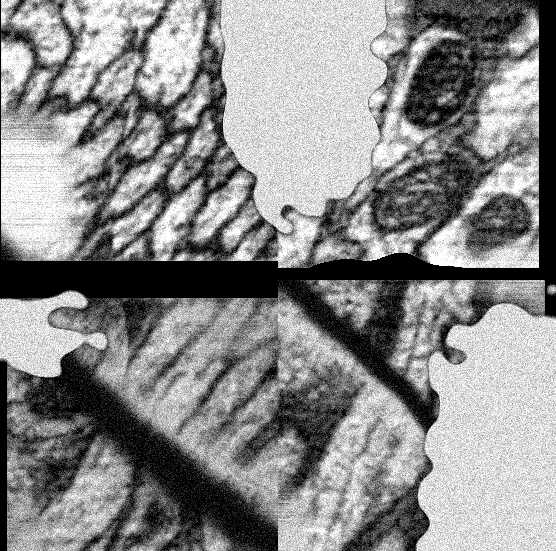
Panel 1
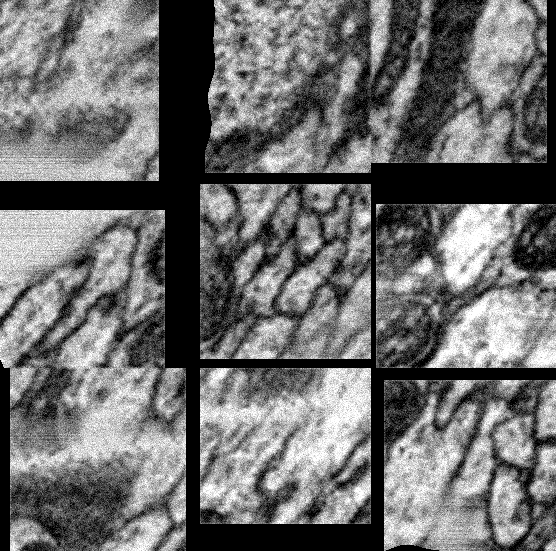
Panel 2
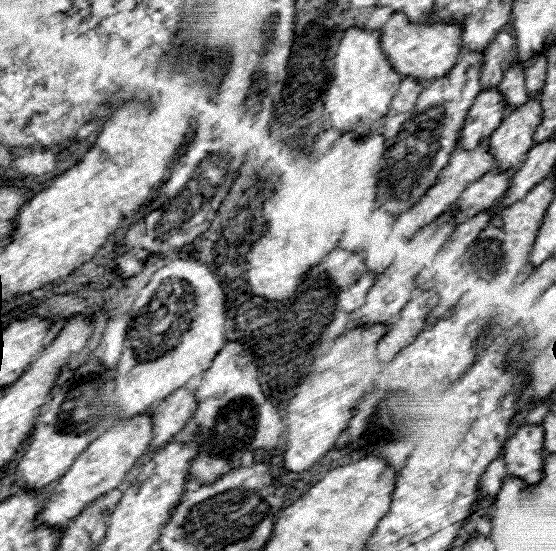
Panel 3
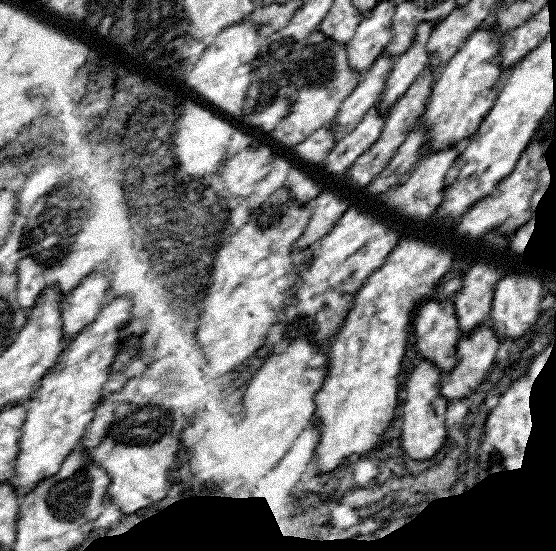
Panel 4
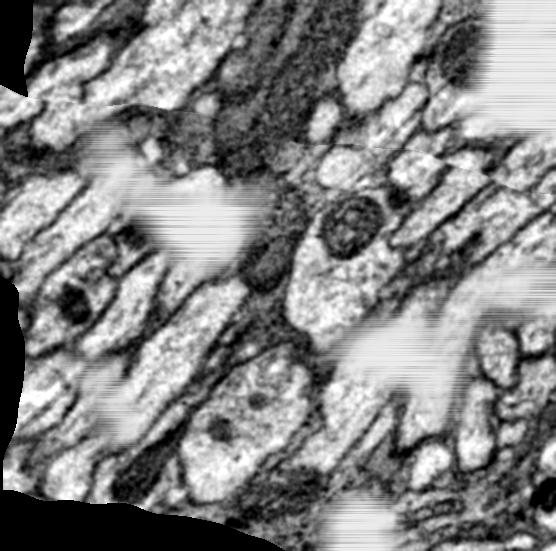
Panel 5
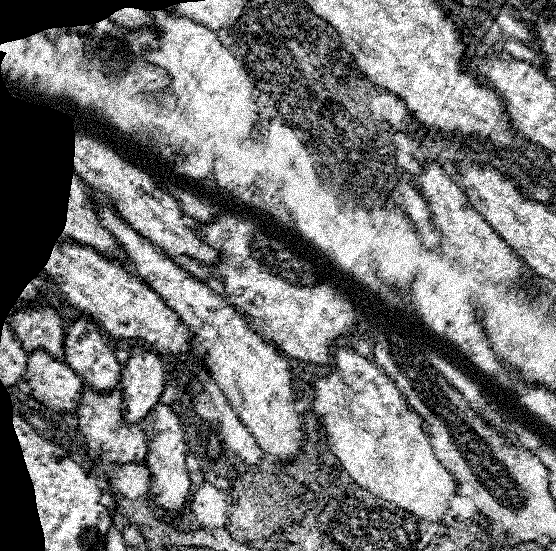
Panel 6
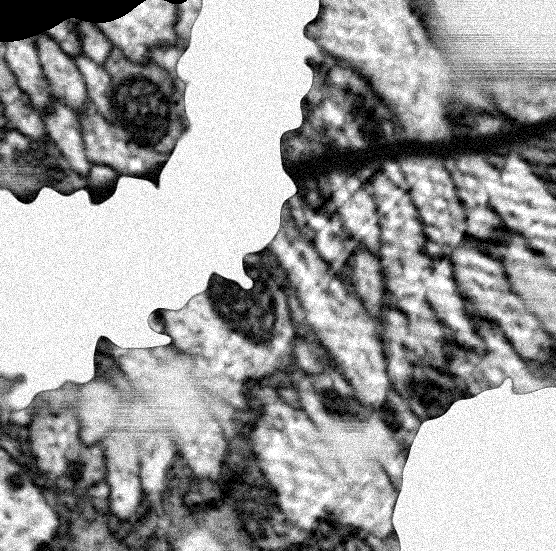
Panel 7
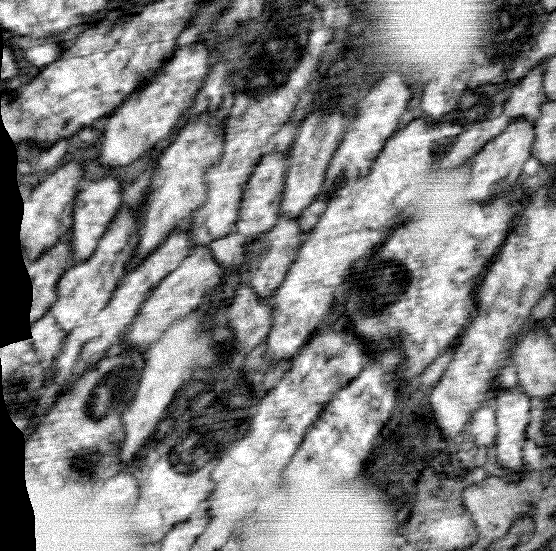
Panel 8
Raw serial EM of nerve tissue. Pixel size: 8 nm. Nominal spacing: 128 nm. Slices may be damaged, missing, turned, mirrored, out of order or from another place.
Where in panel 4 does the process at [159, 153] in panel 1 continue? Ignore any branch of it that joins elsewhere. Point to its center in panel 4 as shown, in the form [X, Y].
[374, 33]

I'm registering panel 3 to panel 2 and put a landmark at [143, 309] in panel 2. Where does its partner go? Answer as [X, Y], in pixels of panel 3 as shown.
[182, 493]

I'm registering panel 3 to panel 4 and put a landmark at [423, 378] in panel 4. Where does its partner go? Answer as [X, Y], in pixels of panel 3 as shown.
[513, 476]

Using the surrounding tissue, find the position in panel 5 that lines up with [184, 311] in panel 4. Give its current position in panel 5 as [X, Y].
[258, 303]

